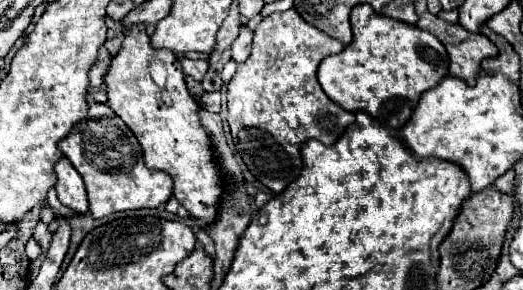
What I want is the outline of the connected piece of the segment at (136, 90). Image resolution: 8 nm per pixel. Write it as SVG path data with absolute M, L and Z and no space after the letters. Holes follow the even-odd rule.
M145 24L125 30L121 50L113 56L109 72L103 80L109 98L107 106L139 140L147 168L157 168L173 176L173 196L179 204L203 224L211 224L217 214L217 200L223 192L221 172L213 162L211 140L199 124L199 106L185 86L181 62L169 50L153 50L149 36L143 30ZM157 68L161 68L159 78Z

